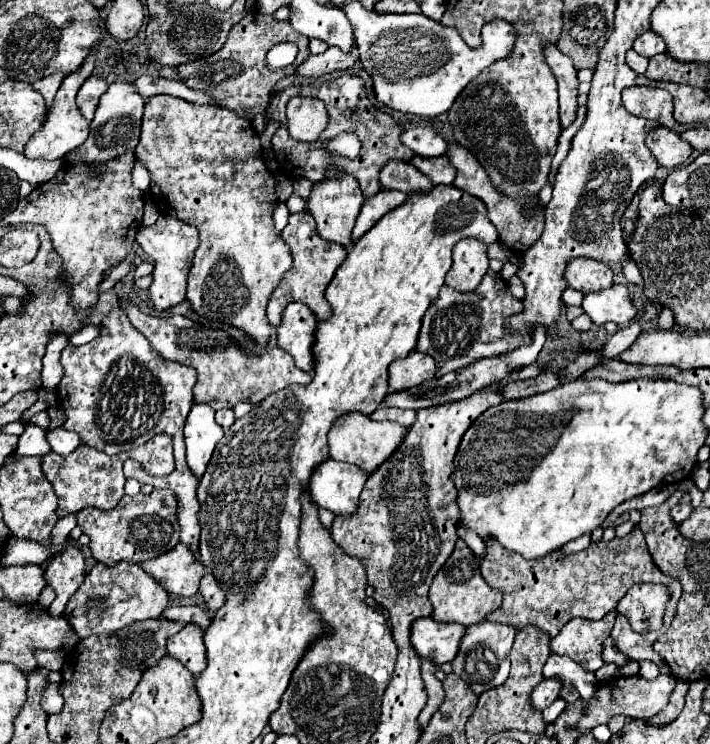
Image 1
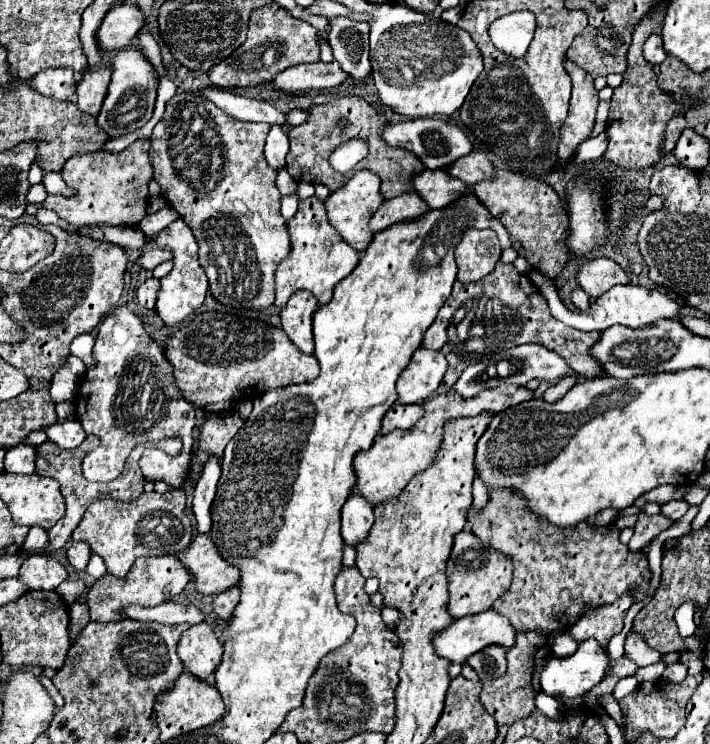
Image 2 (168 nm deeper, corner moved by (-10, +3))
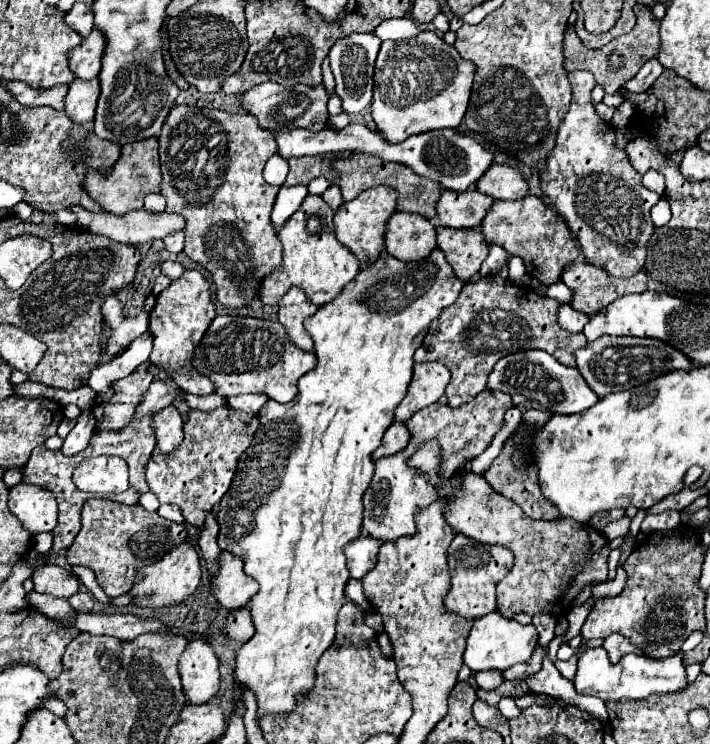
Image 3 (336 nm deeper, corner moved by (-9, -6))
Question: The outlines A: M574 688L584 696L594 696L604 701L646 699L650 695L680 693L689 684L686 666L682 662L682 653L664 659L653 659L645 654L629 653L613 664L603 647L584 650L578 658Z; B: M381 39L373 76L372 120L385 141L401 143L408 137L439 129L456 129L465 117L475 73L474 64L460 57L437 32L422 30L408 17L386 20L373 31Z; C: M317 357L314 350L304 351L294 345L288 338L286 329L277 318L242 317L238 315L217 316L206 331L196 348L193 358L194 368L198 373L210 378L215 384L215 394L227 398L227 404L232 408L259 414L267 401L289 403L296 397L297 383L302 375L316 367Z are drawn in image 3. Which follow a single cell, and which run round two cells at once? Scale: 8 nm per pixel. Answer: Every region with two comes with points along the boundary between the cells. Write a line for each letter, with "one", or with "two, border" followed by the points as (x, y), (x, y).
A: one
B: two, border (423, 30), (415, 36), (406, 39), (398, 41), (389, 39), (381, 42)
C: two, border (227, 398), (230, 395), (240, 395), (243, 393), (263, 393), (269, 399)

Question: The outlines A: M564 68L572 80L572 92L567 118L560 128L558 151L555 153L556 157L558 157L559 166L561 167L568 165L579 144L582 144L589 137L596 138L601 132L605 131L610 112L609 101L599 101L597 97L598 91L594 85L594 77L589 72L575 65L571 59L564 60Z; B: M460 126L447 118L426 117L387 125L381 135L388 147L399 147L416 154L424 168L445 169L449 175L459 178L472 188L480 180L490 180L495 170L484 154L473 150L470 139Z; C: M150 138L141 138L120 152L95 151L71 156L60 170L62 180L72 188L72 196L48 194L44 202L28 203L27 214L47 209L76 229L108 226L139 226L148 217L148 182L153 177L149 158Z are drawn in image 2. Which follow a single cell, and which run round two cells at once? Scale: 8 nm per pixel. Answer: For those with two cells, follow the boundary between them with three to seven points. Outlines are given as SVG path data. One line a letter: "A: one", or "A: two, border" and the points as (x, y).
A: two, border (600, 101), (596, 107), (594, 123), (589, 132), (590, 136)
B: two, border (472, 149), (458, 158), (443, 168)
C: one

